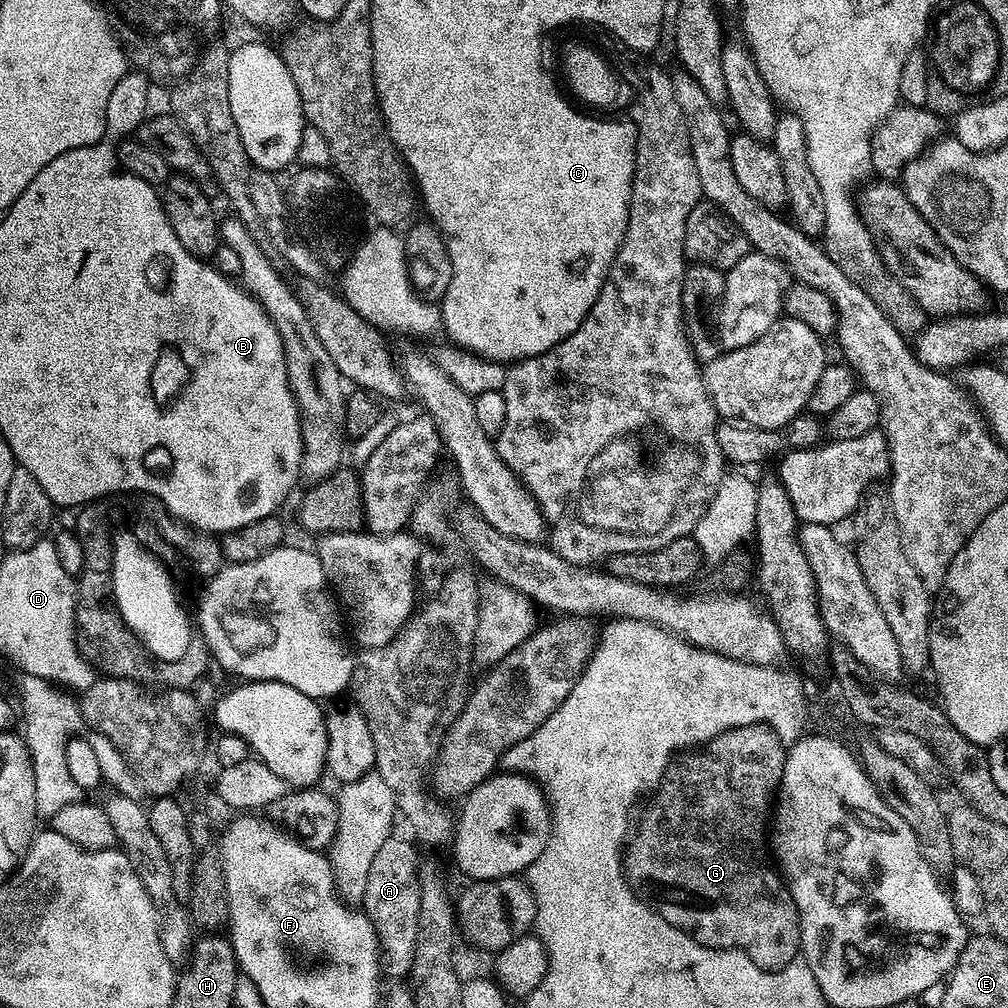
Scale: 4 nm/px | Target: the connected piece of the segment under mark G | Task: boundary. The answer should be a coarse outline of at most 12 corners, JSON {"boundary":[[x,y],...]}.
{"boundary":[[713,736],[649,810],[628,885],[768,972],[802,952],[766,825],[786,744]]}

